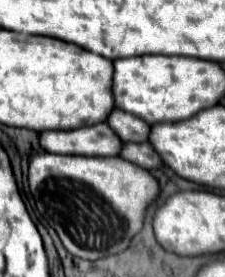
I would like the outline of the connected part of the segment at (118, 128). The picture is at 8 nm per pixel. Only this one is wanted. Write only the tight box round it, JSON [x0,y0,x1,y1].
[107,109,147,141]

